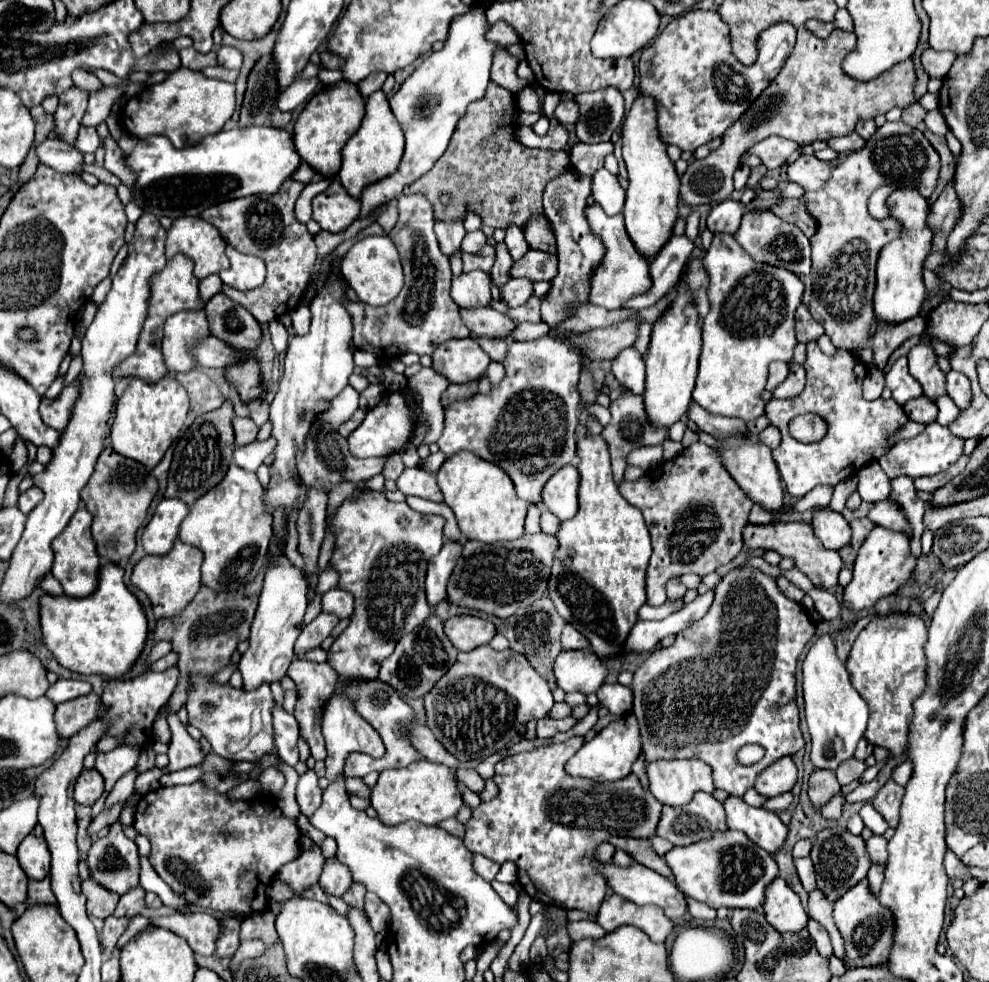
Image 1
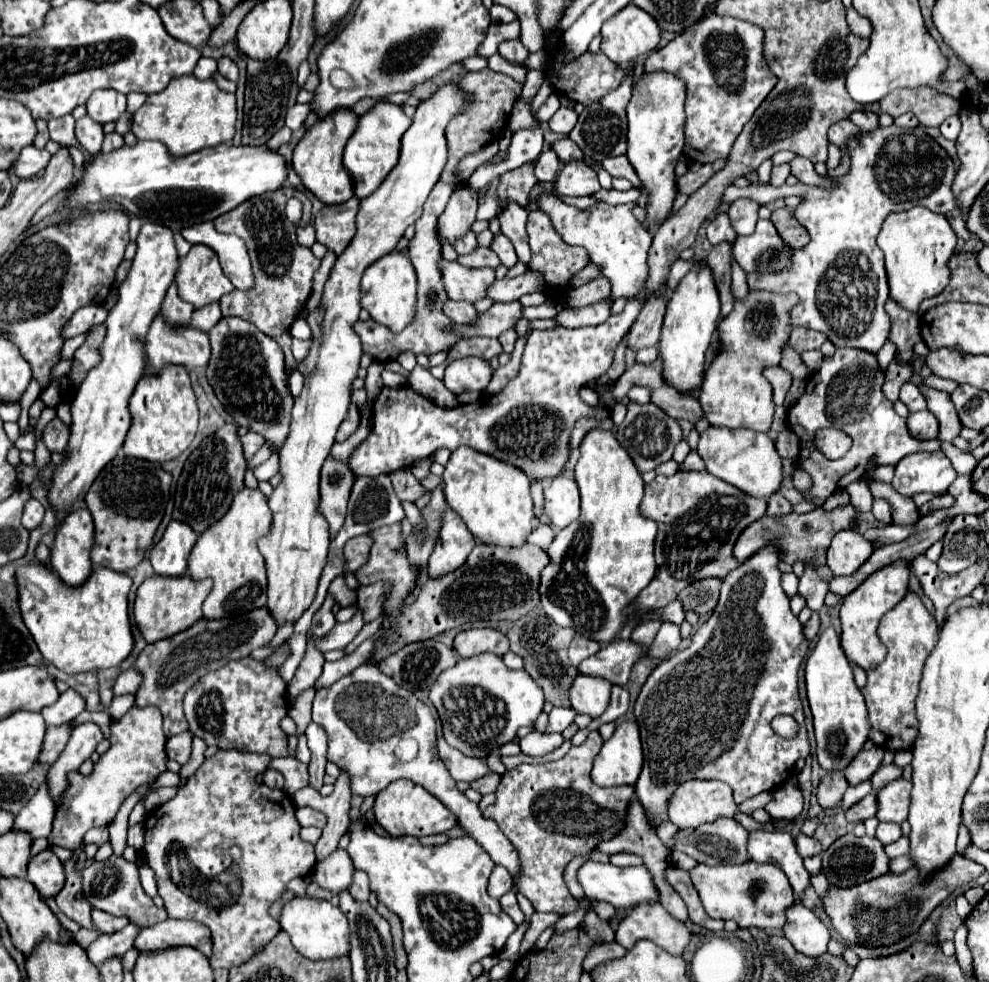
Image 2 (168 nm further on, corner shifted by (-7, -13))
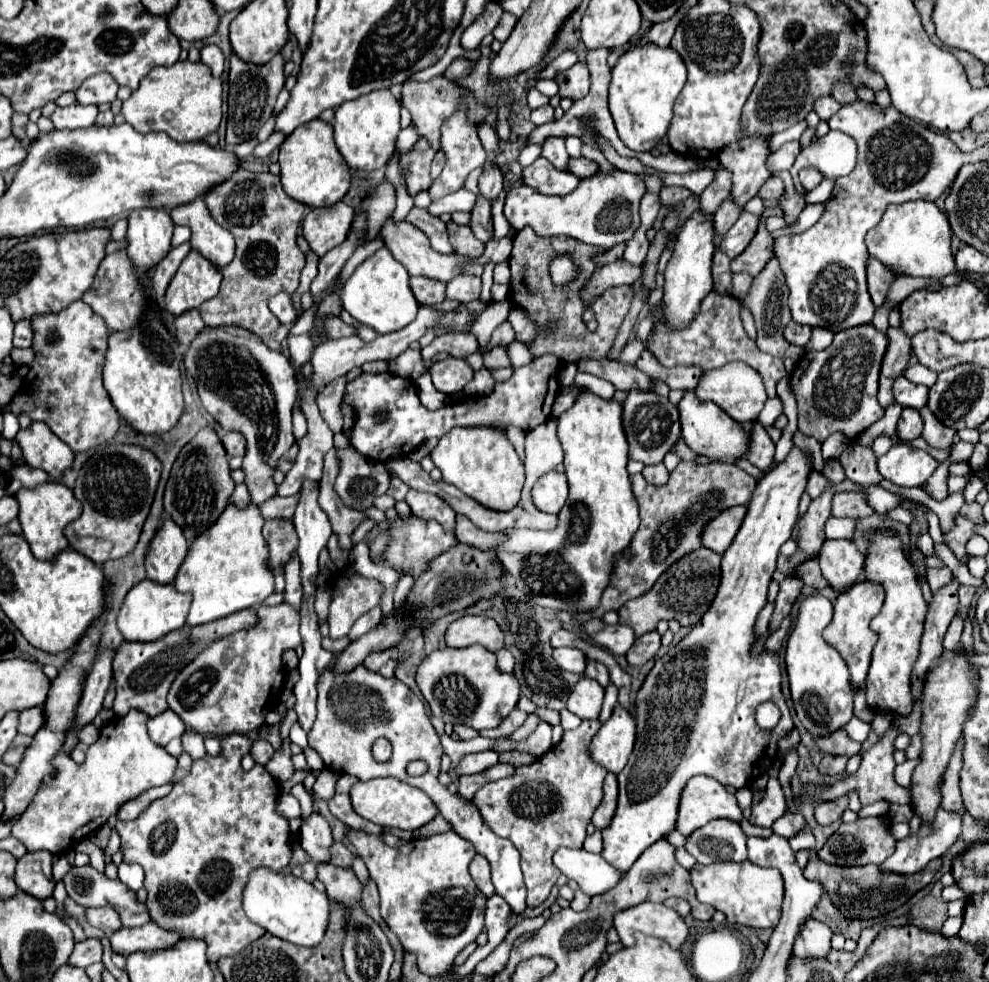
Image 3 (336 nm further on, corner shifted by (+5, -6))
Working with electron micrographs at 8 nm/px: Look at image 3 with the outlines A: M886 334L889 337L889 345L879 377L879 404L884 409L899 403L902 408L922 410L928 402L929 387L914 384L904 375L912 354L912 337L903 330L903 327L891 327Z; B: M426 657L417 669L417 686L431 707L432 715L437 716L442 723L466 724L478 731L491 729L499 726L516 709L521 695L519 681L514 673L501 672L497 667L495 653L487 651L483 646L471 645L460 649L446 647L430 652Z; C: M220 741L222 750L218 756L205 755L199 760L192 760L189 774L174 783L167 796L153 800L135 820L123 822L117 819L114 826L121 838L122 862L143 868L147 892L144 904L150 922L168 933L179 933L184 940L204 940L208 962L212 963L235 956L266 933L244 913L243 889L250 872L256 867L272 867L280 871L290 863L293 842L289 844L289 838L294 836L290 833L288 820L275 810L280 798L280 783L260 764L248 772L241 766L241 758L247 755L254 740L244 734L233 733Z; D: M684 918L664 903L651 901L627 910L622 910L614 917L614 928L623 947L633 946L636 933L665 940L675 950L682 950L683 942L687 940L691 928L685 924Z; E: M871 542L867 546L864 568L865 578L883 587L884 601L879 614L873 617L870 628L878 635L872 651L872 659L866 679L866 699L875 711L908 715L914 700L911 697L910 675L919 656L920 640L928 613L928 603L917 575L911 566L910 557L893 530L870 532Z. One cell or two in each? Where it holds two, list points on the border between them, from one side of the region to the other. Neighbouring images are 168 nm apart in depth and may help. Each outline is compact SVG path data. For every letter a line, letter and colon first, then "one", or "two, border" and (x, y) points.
A: two, border (903, 375), (899, 375), (892, 384), (891, 389), (896, 402)
B: one
C: one
D: one
E: one

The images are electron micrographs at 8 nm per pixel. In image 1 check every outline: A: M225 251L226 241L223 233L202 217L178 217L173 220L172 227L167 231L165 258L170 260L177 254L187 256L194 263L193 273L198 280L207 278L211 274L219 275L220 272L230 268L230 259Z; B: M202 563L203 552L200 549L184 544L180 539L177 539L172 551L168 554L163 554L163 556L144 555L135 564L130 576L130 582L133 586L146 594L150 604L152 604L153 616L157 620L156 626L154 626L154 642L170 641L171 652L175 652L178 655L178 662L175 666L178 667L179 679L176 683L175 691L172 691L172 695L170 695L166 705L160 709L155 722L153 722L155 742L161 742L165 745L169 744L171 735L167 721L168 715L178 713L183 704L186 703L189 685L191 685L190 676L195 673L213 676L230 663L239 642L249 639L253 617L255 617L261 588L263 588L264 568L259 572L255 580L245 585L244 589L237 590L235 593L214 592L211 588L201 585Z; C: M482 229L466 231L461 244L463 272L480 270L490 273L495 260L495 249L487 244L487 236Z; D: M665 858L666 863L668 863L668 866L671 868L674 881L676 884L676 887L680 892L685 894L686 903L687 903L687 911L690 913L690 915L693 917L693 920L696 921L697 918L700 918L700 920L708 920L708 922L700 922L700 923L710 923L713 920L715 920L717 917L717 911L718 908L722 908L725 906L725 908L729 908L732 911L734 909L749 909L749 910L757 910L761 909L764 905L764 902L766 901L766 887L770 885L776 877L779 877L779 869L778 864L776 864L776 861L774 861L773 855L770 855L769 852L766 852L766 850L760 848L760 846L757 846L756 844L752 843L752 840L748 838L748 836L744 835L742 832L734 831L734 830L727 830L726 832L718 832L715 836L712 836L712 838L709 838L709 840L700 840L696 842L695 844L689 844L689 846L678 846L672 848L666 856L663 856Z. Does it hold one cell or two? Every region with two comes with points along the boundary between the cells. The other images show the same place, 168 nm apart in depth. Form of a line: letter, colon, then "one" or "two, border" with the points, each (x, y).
A: one
B: two, border (201, 585), (192, 599), (179, 613), (157, 620)
C: two, border (486, 244), (475, 253), (460, 252)
D: two, border (685, 895), (706, 903), (715, 910)

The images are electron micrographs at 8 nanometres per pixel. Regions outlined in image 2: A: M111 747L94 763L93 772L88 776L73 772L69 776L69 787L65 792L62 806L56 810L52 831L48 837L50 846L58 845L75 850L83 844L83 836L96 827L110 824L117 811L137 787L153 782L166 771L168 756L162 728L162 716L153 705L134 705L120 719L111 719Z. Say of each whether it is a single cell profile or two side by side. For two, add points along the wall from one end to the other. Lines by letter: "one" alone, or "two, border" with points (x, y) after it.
A: one

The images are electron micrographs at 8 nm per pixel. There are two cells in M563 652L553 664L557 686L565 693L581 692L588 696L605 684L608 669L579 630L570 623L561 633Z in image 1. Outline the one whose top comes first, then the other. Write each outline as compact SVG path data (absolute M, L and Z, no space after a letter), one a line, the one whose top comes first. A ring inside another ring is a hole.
M570 623L564 625L561 633L561 645L563 650L593 651L589 640L579 630L576 630Z
M563 650L556 657L553 664L553 672L557 686L565 693L581 692L588 696L589 694L595 693L605 684L608 669L605 666L605 661L600 660L593 651Z

